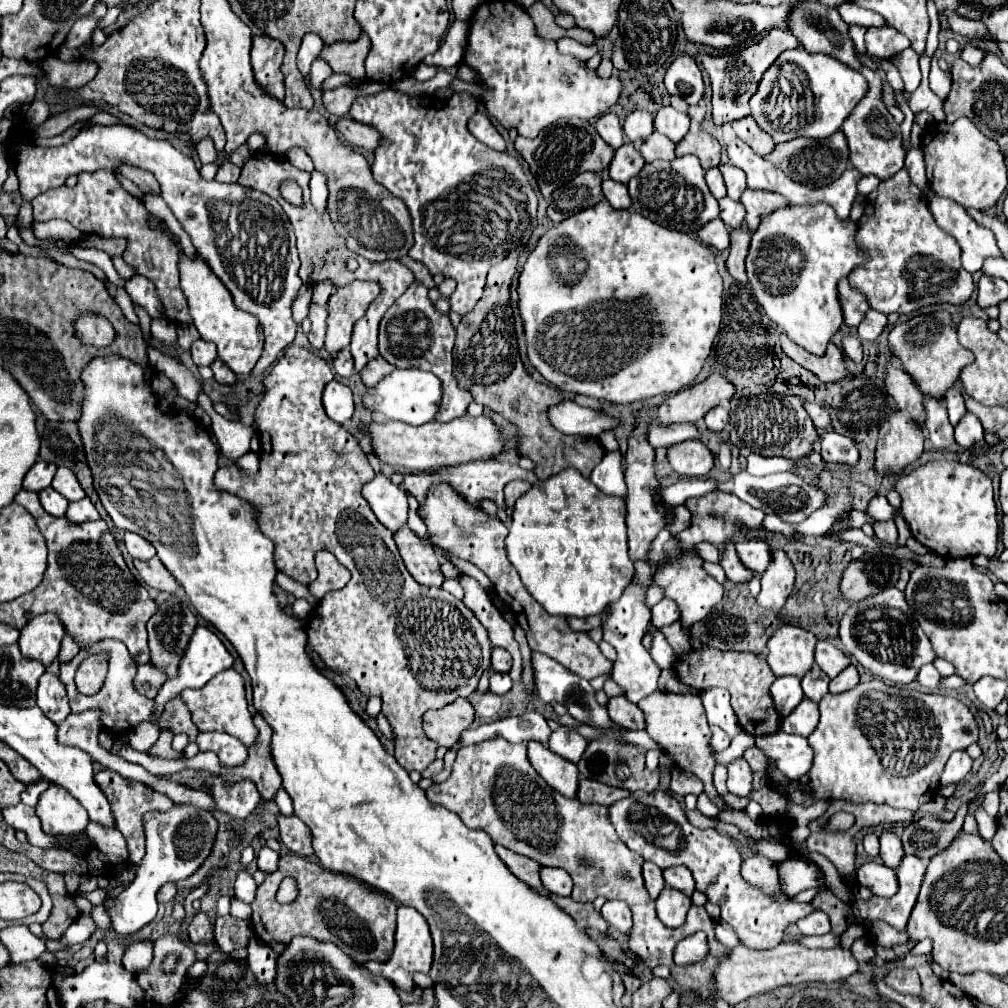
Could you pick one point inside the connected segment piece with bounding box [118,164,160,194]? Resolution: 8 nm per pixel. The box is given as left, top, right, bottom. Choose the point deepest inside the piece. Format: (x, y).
(143, 179)

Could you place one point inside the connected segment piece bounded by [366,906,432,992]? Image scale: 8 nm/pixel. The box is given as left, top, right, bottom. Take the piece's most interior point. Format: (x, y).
(413, 952)

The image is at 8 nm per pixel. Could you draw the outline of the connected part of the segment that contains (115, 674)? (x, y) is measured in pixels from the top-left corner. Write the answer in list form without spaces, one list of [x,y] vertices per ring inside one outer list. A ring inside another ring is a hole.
[[[102,640],[102,642],[98,642],[92,648],[80,650],[70,662],[60,664],[60,680],[66,686],[72,712],[82,712],[82,710],[88,710],[88,708],[102,708],[104,710],[102,726],[108,728],[108,730],[126,730],[126,728],[132,728],[132,726],[136,726],[136,724],[140,724],[140,722],[144,722],[144,720],[150,718],[150,712],[152,712],[154,702],[134,690],[134,676],[136,676],[136,664],[134,664],[130,652],[126,650],[126,646],[120,640]],[[92,654],[106,654],[109,657],[108,673],[102,689],[96,695],[86,696],[86,694],[80,694],[78,692],[78,688],[74,684],[74,674],[76,674],[80,662],[84,658],[92,656]],[[120,716],[124,720],[120,720]]]

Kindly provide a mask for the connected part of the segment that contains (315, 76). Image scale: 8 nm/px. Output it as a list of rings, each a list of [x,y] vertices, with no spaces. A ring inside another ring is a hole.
[[[314,60],[312,68],[310,68],[310,84],[320,90],[320,84],[332,74],[332,68],[328,66],[326,60]]]

